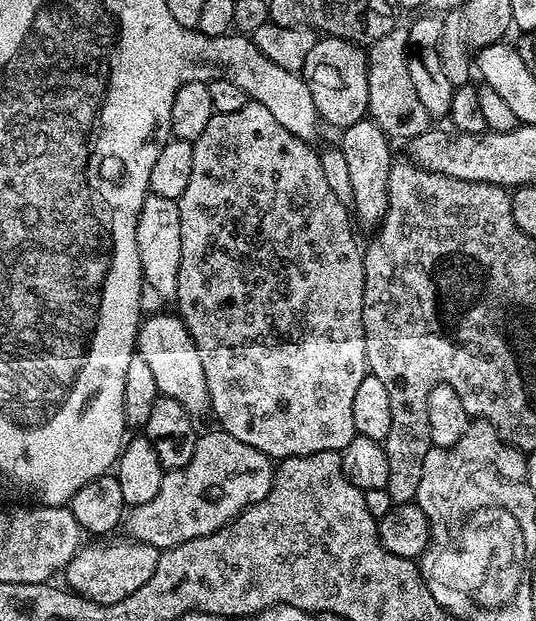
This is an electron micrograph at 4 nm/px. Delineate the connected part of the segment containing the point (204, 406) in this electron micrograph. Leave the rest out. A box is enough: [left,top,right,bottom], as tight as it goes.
[136,313,209,416]

